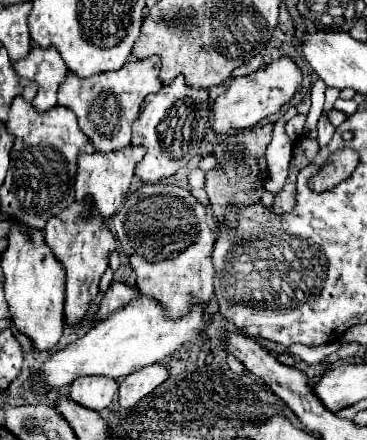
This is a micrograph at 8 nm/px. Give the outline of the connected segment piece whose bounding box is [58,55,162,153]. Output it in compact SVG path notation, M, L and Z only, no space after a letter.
M156 55L144 61L128 61L120 71L100 73L90 79L78 79L74 73L68 71L66 81L58 89L58 105L68 107L76 113L78 125L82 133L92 141L94 151L98 153L120 151L130 145L132 123L138 117L146 95L156 93L162 87L158 73L160 59Z

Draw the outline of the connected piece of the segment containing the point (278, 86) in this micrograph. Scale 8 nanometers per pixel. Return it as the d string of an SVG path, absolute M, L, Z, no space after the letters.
M282 57L260 71L248 75L248 77L236 77L228 81L228 87L224 93L220 93L212 105L212 129L218 135L226 135L236 129L250 129L258 121L266 119L268 115L276 113L284 103L290 101L296 87L302 81L302 73L296 67L296 63L290 57Z

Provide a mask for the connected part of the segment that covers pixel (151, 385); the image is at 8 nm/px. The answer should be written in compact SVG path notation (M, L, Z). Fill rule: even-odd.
M158 363L148 365L128 377L124 377L120 381L120 389L118 389L120 407L124 407L124 409L134 407L142 397L152 393L166 379L168 379L168 371L166 371L166 367L162 367Z

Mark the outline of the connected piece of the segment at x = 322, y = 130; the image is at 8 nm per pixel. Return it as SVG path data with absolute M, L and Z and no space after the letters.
M322 113L318 119L318 143L320 143L320 147L328 145L328 141L332 139L332 133L334 133L334 127L328 121L328 117Z

